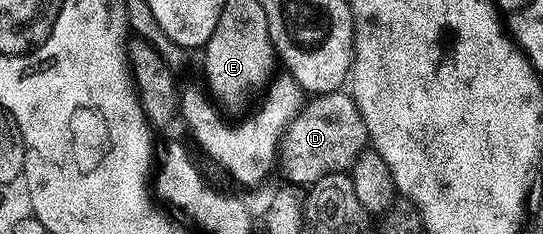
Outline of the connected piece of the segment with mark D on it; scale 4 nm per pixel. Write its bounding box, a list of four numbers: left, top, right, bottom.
[277,90,368,185]

